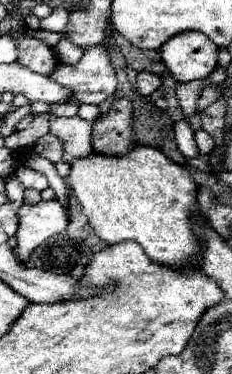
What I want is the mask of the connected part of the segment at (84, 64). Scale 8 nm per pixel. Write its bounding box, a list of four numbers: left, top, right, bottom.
[48,45,116,117]

